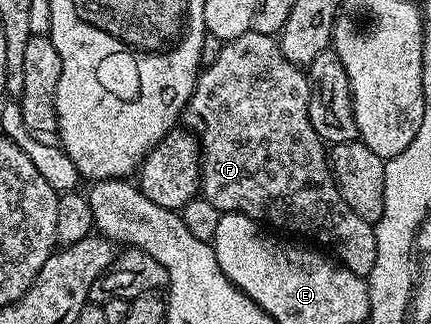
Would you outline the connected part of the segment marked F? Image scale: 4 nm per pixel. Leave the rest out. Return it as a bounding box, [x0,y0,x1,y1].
[182,29,378,279]

